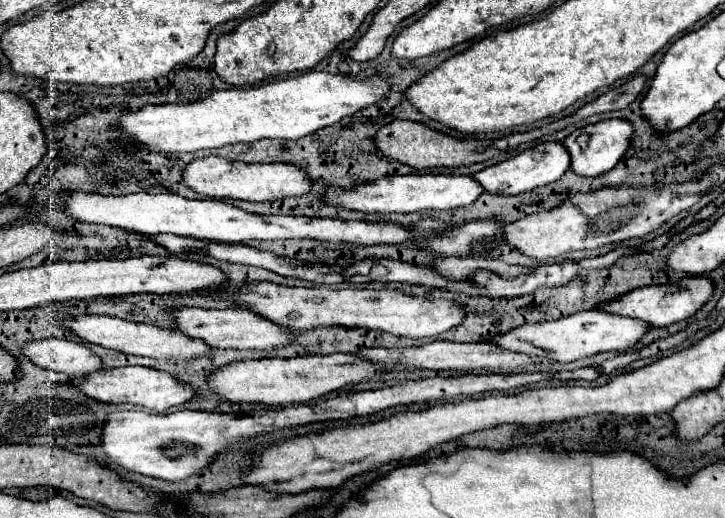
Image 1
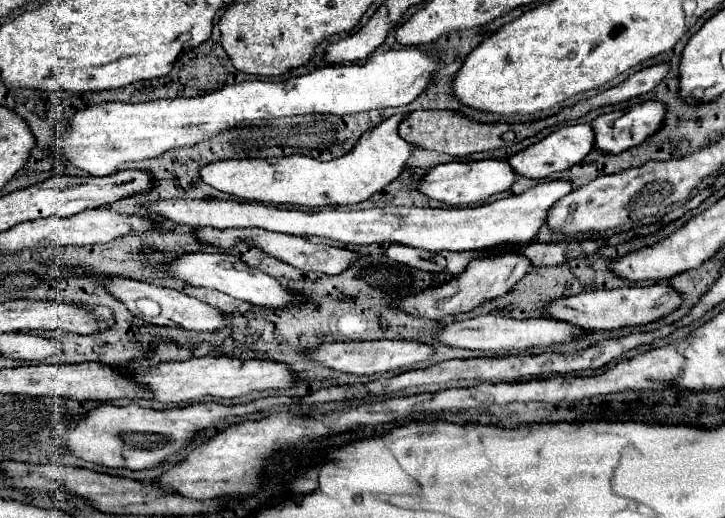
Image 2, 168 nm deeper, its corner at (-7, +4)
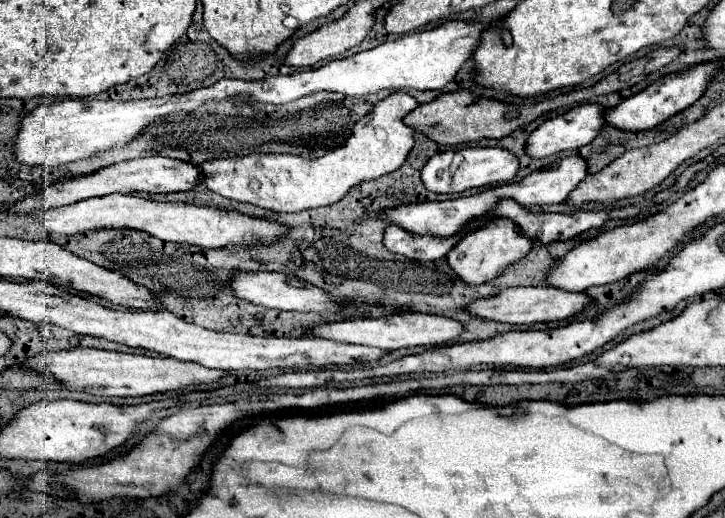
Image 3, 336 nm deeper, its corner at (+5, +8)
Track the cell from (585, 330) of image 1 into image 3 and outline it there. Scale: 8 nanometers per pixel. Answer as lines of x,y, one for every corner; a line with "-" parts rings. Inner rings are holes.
404,313
404,315
392,315
382,319
342,319
342,321
330,321
312,325
306,329
306,337
316,339
330,339
338,343
352,343
352,345
368,345
368,347
380,347
380,349
400,349
400,347
414,347
414,345
442,345
452,339
458,339
462,333
462,325
450,317
442,315
426,315
426,313

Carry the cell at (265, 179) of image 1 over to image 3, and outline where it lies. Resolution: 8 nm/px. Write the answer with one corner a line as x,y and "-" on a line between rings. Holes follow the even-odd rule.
396,91
378,101
372,111
354,125
344,147
330,151
320,159
304,159
284,153
252,153
246,157
214,159
202,163
204,183
210,191
222,197
282,213
298,213
304,209
338,203
354,185
392,173
406,161
410,149
414,147
414,129
404,123
404,117
416,107
418,103
412,95
-
254,179
260,183
258,189
248,187

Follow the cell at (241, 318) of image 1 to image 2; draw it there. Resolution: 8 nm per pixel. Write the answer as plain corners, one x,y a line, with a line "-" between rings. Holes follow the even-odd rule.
114,277
108,283
108,291
116,295
136,317
140,317
146,323
152,325
164,325
164,327
182,327
182,329
192,329
192,331
220,331
226,327
228,319
224,319
224,313
218,311
216,307
188,297
180,291
166,289
166,287
154,287
150,283
140,283
128,277

